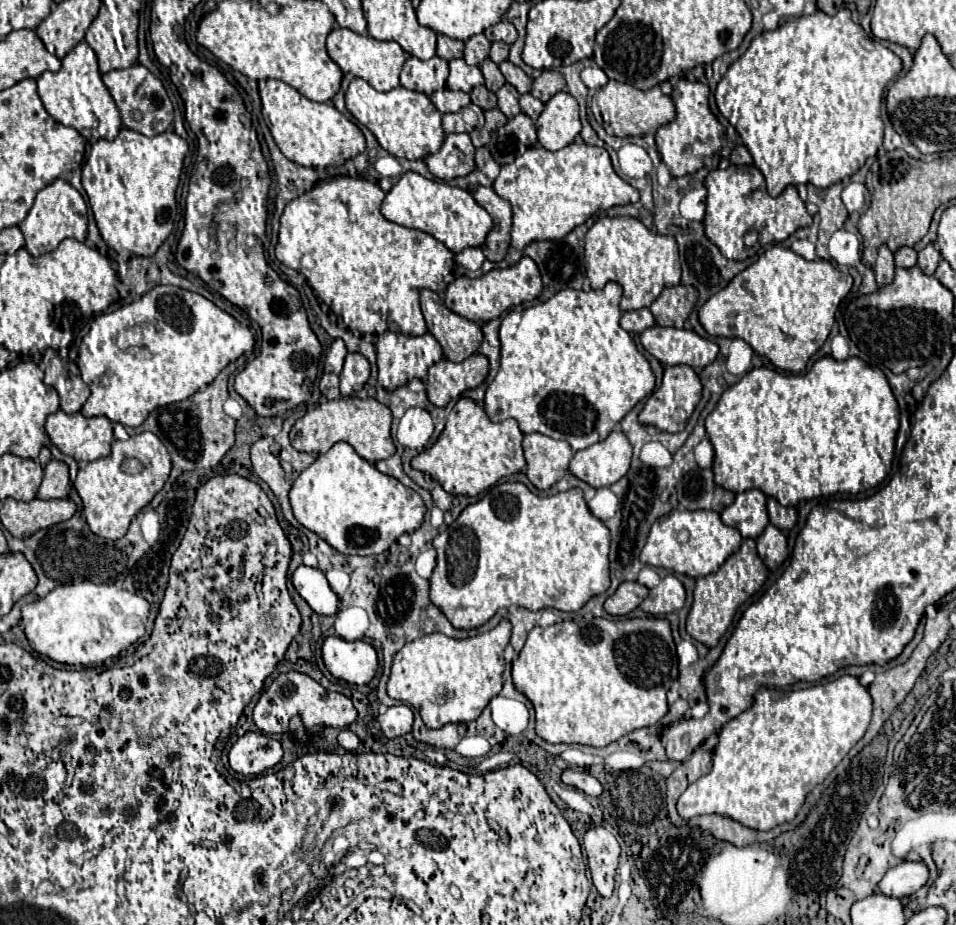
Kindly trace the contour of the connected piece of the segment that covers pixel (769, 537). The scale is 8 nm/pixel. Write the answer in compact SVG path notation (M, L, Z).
M768 525L764 529L764 533L756 539L758 543L758 555L760 559L770 567L776 569L784 563L784 559L788 557L788 541L782 535L780 529L776 529L774 525Z

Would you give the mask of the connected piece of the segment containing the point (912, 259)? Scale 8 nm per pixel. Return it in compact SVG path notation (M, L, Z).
M900 247L894 253L894 257L896 257L896 267L914 267L918 253L912 247Z

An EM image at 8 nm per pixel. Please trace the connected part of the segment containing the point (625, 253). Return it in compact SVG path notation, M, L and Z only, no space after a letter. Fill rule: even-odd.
M600 217L584 239L584 265L592 289L602 289L606 281L618 281L624 289L622 311L650 307L662 289L680 283L680 255L674 237L652 233L634 217Z

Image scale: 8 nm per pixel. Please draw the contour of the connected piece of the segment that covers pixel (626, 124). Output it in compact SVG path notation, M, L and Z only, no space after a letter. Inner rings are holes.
M608 81L602 89L594 93L596 103L600 105L604 121L610 125L610 131L616 137L634 137L634 135L654 135L662 125L670 123L676 117L674 103L668 95L656 89L640 91L634 85L620 83L620 81Z

